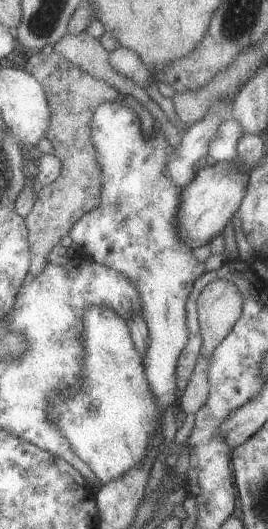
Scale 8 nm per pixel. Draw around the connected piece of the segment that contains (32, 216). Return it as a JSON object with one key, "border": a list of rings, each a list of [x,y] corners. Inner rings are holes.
{"border":[[[55,50],[50,54],[43,54],[42,52],[29,53],[25,55],[25,59],[27,61],[25,69],[29,73],[35,74],[35,77],[38,77],[39,81],[42,81],[42,84],[45,86],[46,94],[54,113],[51,129],[47,132],[46,138],[51,141],[54,154],[63,162],[62,176],[39,191],[33,209],[25,217],[27,227],[30,229],[30,246],[32,251],[32,266],[26,277],[27,281],[30,282],[35,280],[40,273],[43,273],[43,270],[48,266],[49,253],[55,249],[55,245],[59,245],[65,235],[70,235],[71,230],[81,217],[97,209],[102,202],[102,169],[98,162],[98,153],[94,141],[92,140],[92,121],[98,107],[107,102],[121,102],[126,106],[131,106],[142,119],[142,126],[146,136],[154,134],[156,121],[154,115],[144,106],[142,101],[139,101],[132,95],[125,95],[114,86],[109,85],[105,80],[93,77],[91,73],[73,65],[62,53]]]}

